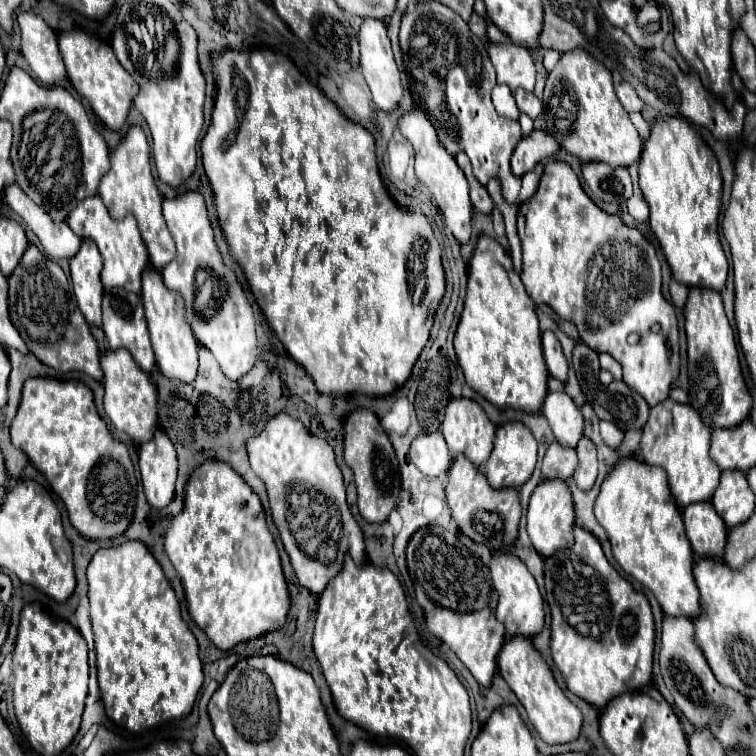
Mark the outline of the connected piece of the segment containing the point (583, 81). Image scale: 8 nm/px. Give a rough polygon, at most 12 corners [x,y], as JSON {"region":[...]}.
{"region":[[584,48],[546,78],[548,132],[580,162],[628,168],[642,140]]}

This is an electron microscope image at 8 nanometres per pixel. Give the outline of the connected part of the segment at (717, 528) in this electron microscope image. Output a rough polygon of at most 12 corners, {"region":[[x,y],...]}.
{"region":[[712,502],[686,506],[684,524],[698,556],[722,558],[726,524]]}

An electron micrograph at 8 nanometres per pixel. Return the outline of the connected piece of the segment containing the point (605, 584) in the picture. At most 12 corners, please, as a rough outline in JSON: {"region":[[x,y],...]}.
{"region":[[574,528],[546,558],[552,658],[596,708],[652,678],[648,598]]}

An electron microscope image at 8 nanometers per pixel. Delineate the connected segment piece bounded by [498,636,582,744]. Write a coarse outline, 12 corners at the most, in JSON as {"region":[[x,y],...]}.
{"region":[[530,638],[498,652],[498,672],[546,744],[578,738],[582,714]]}

